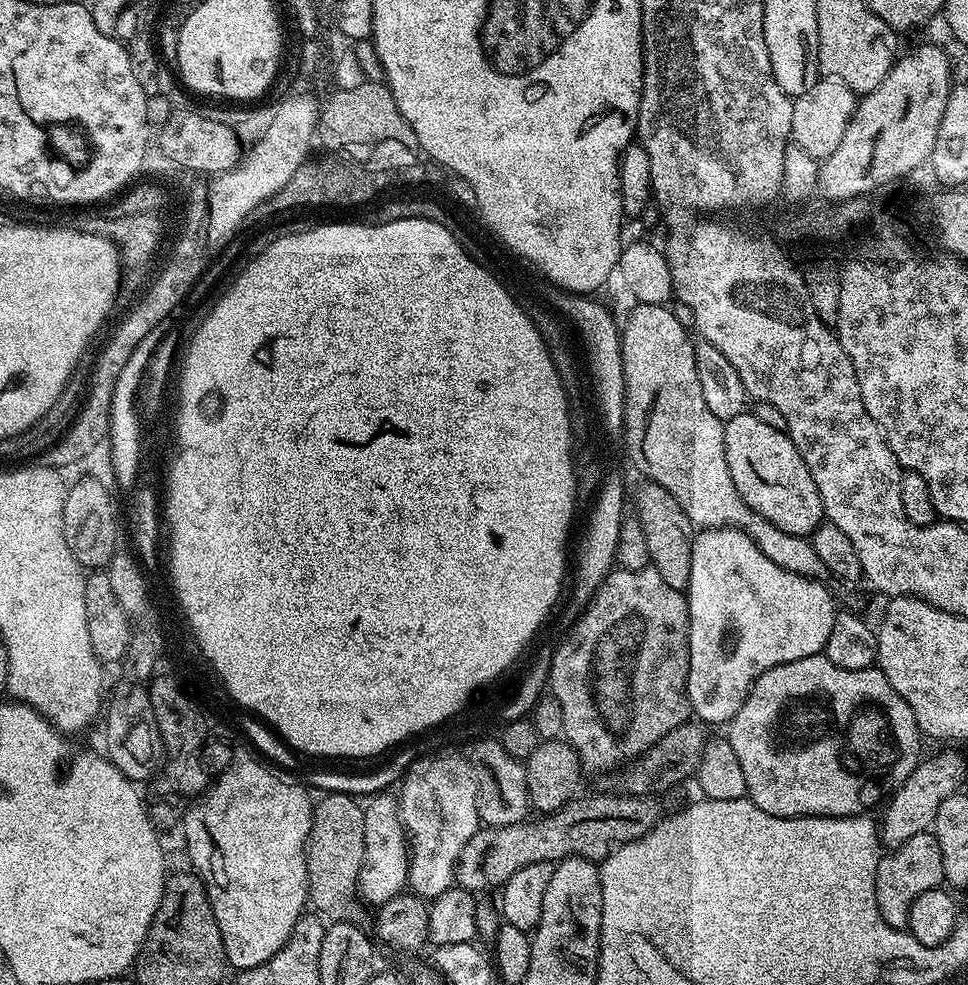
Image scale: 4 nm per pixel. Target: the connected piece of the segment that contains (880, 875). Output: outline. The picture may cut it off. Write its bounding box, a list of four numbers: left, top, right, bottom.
[876,831,943,929]

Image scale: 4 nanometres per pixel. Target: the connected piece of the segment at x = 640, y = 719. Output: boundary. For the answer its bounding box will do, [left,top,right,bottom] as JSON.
[548,566,690,773]

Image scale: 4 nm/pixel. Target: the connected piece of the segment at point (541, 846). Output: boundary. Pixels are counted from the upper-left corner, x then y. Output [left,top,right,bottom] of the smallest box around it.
[455,795,662,894]

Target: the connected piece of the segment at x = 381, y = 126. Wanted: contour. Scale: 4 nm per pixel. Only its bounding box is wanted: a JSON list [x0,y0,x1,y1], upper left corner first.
[316,83,420,151]

